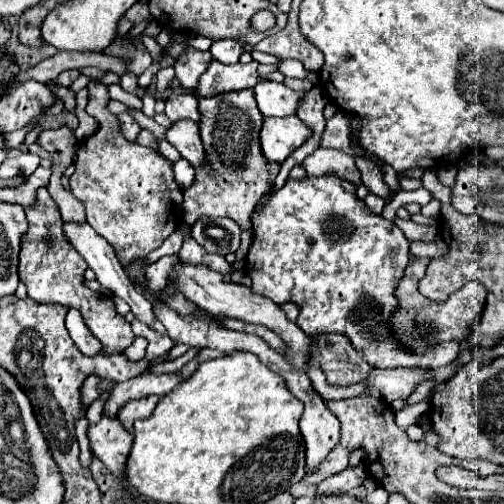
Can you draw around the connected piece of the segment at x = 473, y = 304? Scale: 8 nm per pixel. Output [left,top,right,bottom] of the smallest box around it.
[389,259,485,351]

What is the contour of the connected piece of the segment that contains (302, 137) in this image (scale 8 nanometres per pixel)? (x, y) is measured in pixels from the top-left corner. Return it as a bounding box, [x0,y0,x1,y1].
[261,117,313,161]

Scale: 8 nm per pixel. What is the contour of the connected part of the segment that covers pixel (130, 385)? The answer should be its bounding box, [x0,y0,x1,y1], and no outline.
[103,373,181,415]

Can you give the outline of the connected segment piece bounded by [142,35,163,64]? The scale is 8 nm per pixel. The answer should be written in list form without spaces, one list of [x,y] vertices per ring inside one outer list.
[[[144,35],[142,38],[144,46],[149,51],[154,64],[161,62],[163,56],[161,54],[162,47],[156,42],[154,37]]]

